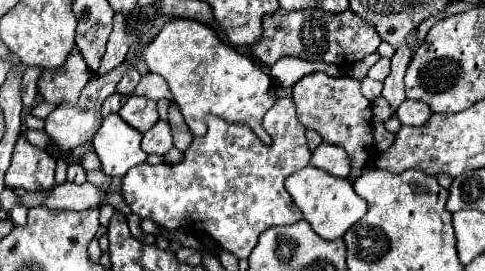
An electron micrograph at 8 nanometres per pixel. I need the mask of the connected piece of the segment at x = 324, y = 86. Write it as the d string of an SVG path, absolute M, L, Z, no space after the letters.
M323 72L309 74L293 86L293 100L297 106L297 118L305 128L317 130L323 142L339 144L353 160L349 180L355 180L363 168L375 158L373 134L371 134L371 102L361 94L361 82L351 76L331 78Z

